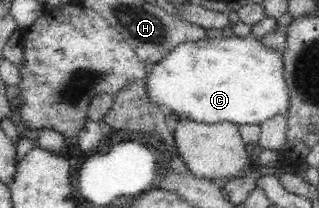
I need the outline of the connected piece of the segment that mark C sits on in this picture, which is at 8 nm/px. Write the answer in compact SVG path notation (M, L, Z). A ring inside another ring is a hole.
M252 35L221 39L204 37L195 42L176 45L168 55L148 66L144 92L148 100L164 108L167 115L176 115L178 119L190 119L205 125L223 122L236 126L259 125L276 115L287 116L288 112L288 90L284 84L282 56L264 48L260 40Z

